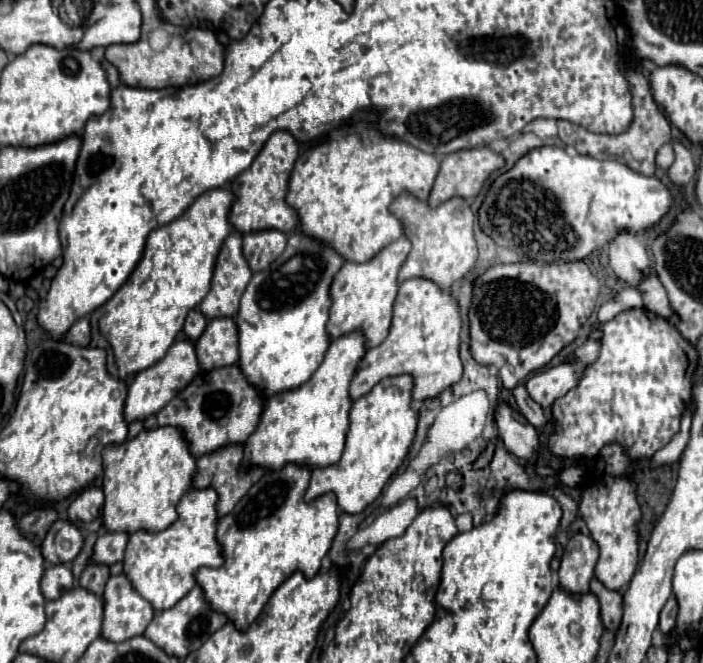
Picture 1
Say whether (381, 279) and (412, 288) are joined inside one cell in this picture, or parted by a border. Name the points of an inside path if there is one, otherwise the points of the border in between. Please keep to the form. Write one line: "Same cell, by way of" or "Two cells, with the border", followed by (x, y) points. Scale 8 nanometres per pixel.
Two cells, with the border (368, 349), (380, 345), (389, 334), (391, 321), (393, 320), (393, 307), (399, 292), (400, 282)

